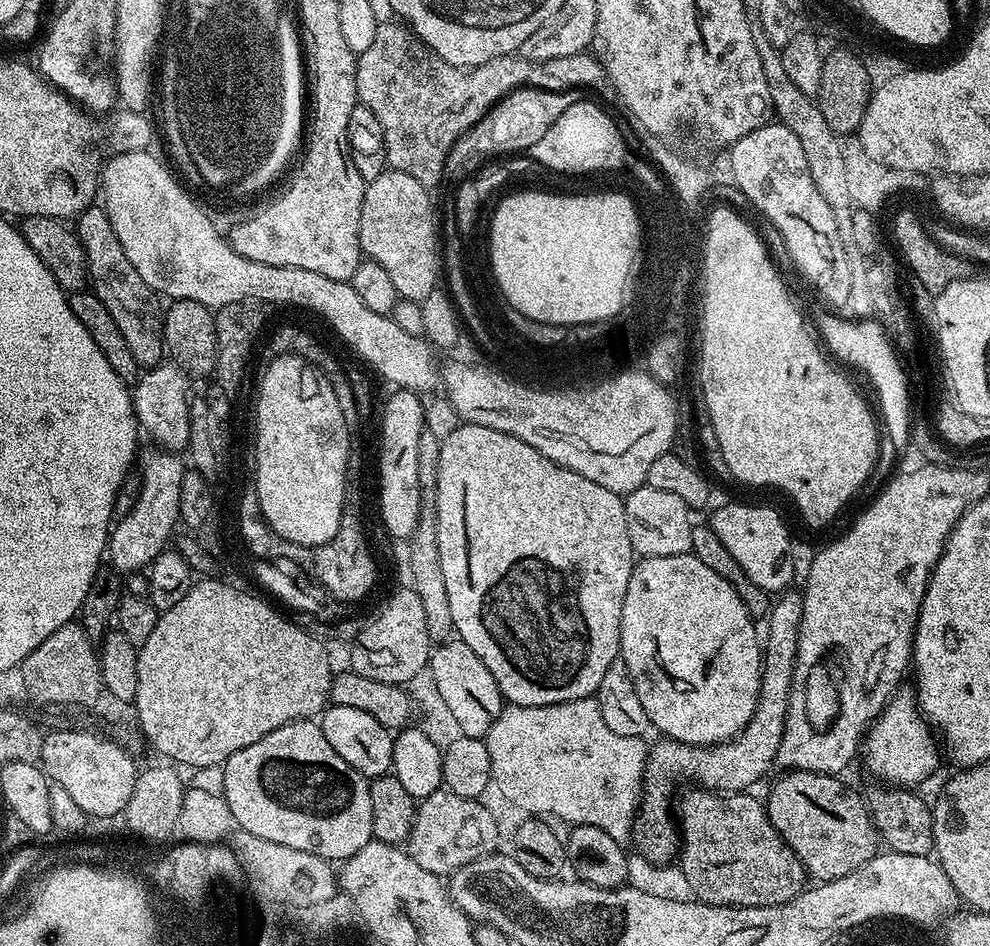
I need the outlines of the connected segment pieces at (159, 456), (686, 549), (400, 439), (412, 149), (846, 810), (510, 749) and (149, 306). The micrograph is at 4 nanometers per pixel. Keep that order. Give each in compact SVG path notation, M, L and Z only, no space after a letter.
M159 446L150 448L144 456L144 472L139 473L140 496L130 514L115 521L108 533L106 560L120 574L136 574L147 569L154 558L158 558L158 554L169 547L180 520L180 495L186 464L179 460L180 456L175 451L165 451Z
M643 484L623 497L626 510L626 530L630 530L630 546L637 557L670 558L674 554L689 554L692 550L693 509L667 490L654 490Z
M393 391L380 416L380 515L384 530L393 541L407 541L415 534L420 516L418 438L425 430L425 401L415 392Z
M389 22L386 24L378 24L377 33L374 42L367 47L366 51L357 55L356 58L356 99L368 107L374 114L374 118L378 118L378 122L382 125L382 134L384 135L384 149L386 150L386 158L388 159L388 168L393 172L401 172L402 174L410 174L410 178L418 178L418 182L422 182L422 186L429 190L435 189L436 183L444 180L444 167L446 166L446 158L450 154L450 150L454 146L454 142L458 142L458 138L466 130L470 130L489 112L494 105L498 103L503 96L509 96L515 88L523 88L528 84L530 78L530 70L532 64L527 60L523 60L518 54L511 56L499 56L490 62L486 62L482 66L474 66L473 68L459 68L450 62L446 62L434 50L430 50L425 46L416 33L411 28L400 22Z
M785 771L772 784L766 799L766 811L774 830L794 850L794 854L802 862L805 873L813 876L813 881L823 882L842 878L870 862L870 858L878 855L878 835L875 823L868 811L863 795L856 792L844 792L844 784L839 775L828 776L825 772Z
M587 696L550 706L505 703L494 726L490 726L486 743L494 788L504 795L506 803L524 812L520 814L565 820L568 826L598 826L598 830L606 830L619 844L627 845L631 841L632 828L640 811L650 744L643 736L614 734L614 730L606 726L606 718L602 718L600 703L595 698Z
M90 207L75 217L74 231L86 250L90 290L100 299L102 306L110 310L114 322L118 322L118 330L122 330L122 338L126 338L126 346L130 346L130 354L134 354L141 369L155 367L166 356L164 316L157 293L142 282L142 274L138 274L130 258L126 258L126 250L122 250L122 242L118 242L118 234L114 234L114 226L110 226L103 207Z

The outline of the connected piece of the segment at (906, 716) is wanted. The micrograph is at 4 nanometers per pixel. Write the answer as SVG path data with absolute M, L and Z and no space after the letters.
M901 687L896 695L888 701L879 718L869 726L862 741L862 760L863 756L869 774L877 776L880 779L877 781L888 786L912 790L917 787L915 784L920 784L927 776L935 774L936 767L939 766L940 760L942 761L942 748L928 721L920 713L920 705L916 703L916 697L911 687Z

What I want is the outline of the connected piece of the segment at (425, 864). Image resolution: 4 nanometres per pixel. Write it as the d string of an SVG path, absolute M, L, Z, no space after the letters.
M441 788L419 801L406 848L418 866L439 876L449 876L464 865L497 851L498 824L479 799L462 798Z

